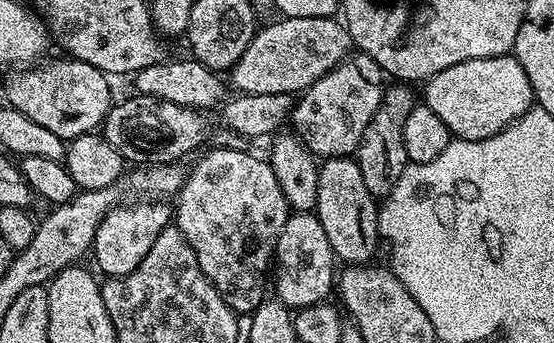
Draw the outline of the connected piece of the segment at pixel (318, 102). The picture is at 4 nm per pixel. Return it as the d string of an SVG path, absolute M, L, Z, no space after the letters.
M350 53L343 62L327 72L322 78L315 80L296 99L291 115L291 123L293 122L294 126L292 129L301 139L301 143L318 159L344 158L356 155L359 140L363 140L363 132L367 128L367 124L371 124L371 116L375 116L375 108L379 108L386 89L387 78L379 68L379 64L375 64L375 60L371 60L371 56L366 54Z

